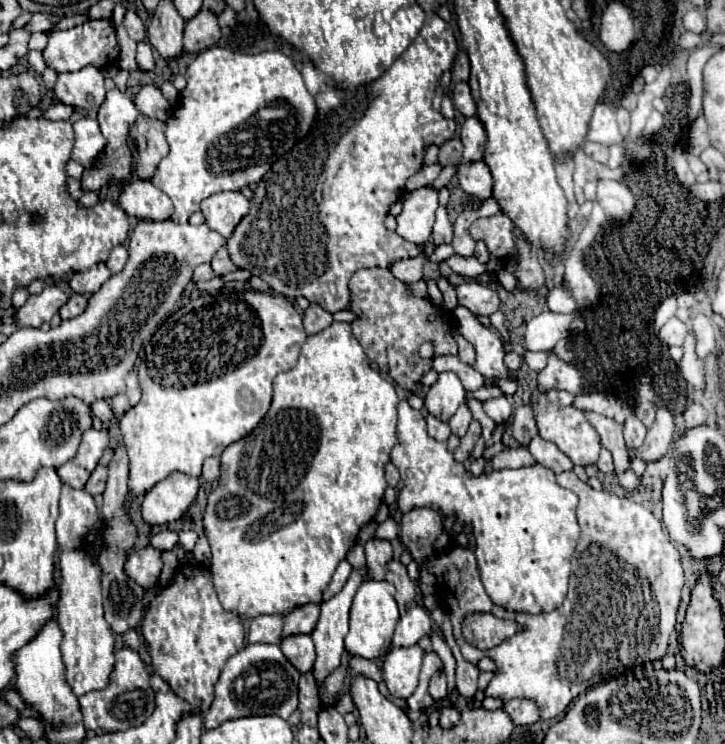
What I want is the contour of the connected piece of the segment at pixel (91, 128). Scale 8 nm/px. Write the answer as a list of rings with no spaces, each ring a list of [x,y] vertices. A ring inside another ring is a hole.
[[[82,118],[74,122],[76,144],[72,150],[72,160],[78,160],[84,168],[92,168],[98,156],[106,148],[106,138],[100,132],[100,126],[94,118]]]

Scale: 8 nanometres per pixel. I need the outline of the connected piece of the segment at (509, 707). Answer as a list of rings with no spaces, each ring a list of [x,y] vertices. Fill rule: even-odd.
[[[510,700],[510,702],[506,702],[504,704],[504,708],[502,708],[508,716],[510,716],[510,720],[516,724],[516,726],[526,726],[526,724],[534,724],[540,716],[538,716],[538,708],[536,708],[536,704],[532,702],[532,700]]]

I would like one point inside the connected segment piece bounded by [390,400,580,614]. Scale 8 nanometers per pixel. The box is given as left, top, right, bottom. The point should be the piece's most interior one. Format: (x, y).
(525, 526)

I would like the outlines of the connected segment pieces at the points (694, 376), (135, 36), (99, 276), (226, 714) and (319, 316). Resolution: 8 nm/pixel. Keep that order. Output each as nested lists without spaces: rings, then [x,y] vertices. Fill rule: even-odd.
[[[688,334],[684,342],[684,358],[682,358],[682,376],[688,384],[694,384],[696,390],[704,392],[704,362],[694,352],[694,336]]]
[[[126,12],[126,16],[124,16],[124,26],[126,26],[126,30],[128,30],[128,36],[132,38],[132,40],[136,40],[136,42],[142,42],[144,38],[146,38],[146,26],[144,26],[144,22],[134,14],[134,12]]]
[[[96,264],[86,272],[76,272],[70,278],[70,288],[78,294],[94,294],[98,292],[98,288],[102,288],[102,284],[110,278],[110,270],[106,268],[106,264]]]
[[[248,644],[242,652],[232,656],[216,684],[216,696],[210,710],[204,714],[206,728],[218,728],[226,720],[276,714],[284,720],[298,708],[298,678],[300,672],[286,660],[276,644]]]
[[[310,304],[308,310],[304,310],[304,328],[308,334],[316,334],[332,324],[332,314],[320,308],[318,304]]]

